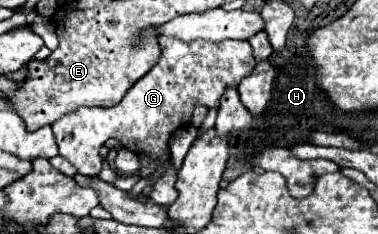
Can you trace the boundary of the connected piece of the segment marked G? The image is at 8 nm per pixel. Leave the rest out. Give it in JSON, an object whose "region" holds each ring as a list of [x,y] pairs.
{"region":[[[161,35],[159,47],[159,63],[145,77],[141,77],[117,105],[81,107],[53,123],[53,135],[59,145],[59,155],[65,157],[81,175],[97,175],[101,171],[99,147],[111,137],[139,155],[141,177],[151,177],[157,167],[165,165],[167,171],[153,183],[155,191],[151,193],[151,199],[157,205],[171,205],[177,199],[177,173],[173,167],[169,167],[169,137],[175,129],[191,121],[191,113],[197,105],[219,107],[225,89],[237,87],[243,77],[253,73],[257,61],[251,57],[249,41],[185,43],[181,39]]]}

